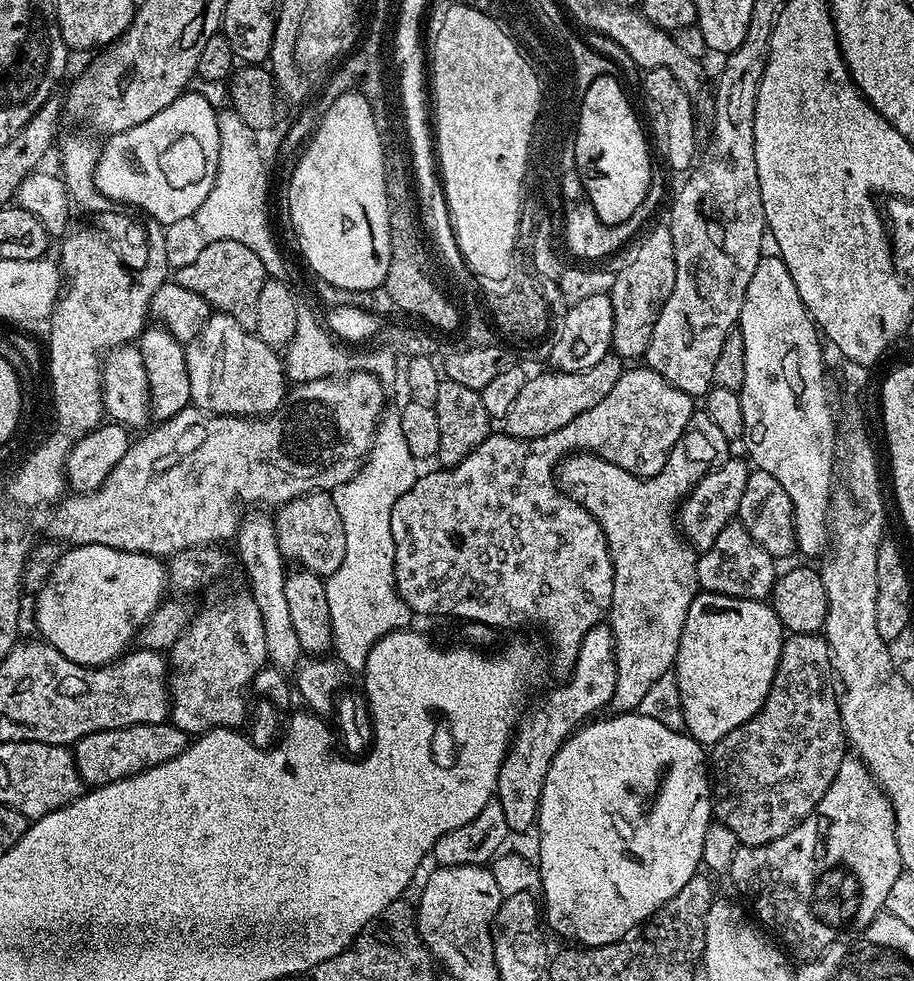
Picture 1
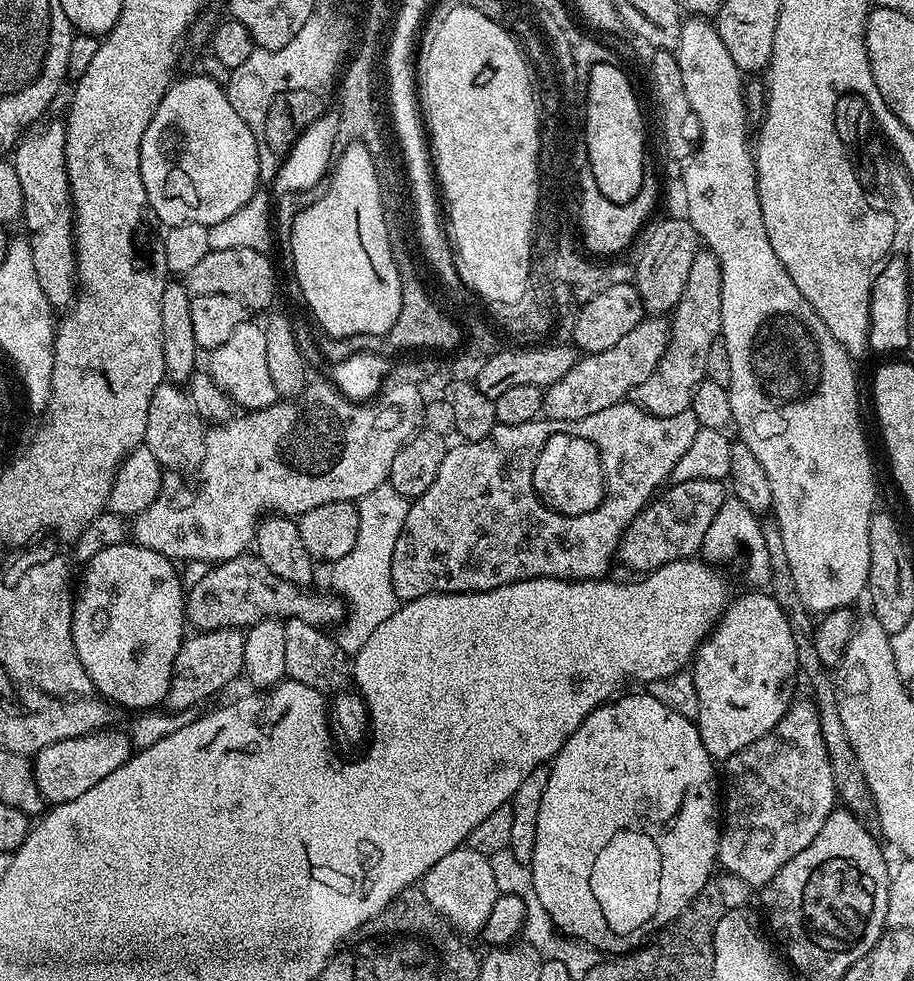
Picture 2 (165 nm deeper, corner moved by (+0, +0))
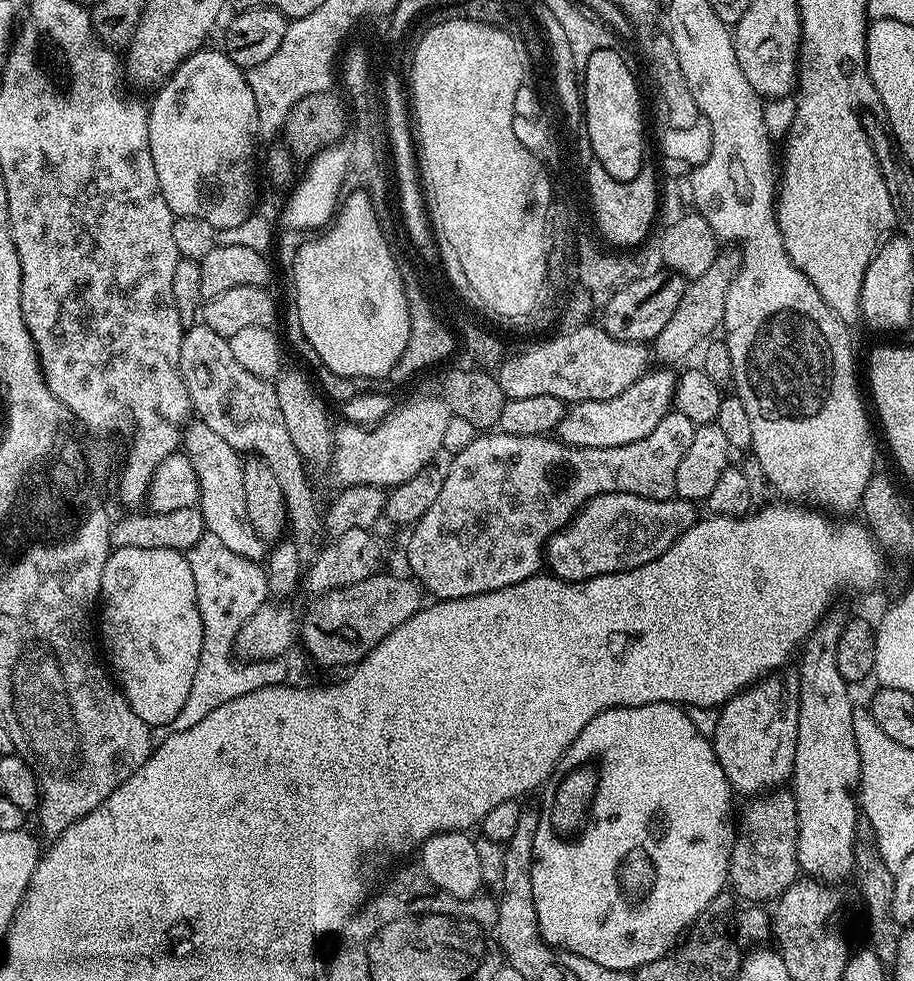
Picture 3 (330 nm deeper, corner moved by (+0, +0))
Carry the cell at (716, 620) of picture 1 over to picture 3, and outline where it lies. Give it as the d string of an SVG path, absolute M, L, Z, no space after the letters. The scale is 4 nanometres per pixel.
M781 670L769 672L762 680L757 680L748 688L743 688L719 709L718 726L710 738L712 749L726 774L728 785L733 793L744 795L744 798L755 798L767 794L792 779L794 754L798 742L798 702L800 701L800 677L795 671Z

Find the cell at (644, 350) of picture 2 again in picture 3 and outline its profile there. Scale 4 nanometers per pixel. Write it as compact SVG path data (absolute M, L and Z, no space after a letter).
M721 251L716 260L694 281L685 287L682 302L678 302L678 310L670 314L670 322L656 335L655 340L651 341L650 352L653 357L660 359L659 363L664 366L676 366L679 360L684 360L693 355L698 346L698 342L709 339L712 332L721 327L724 322L724 311L726 310L726 296L730 290L730 282L736 271L740 268L739 255L734 251Z

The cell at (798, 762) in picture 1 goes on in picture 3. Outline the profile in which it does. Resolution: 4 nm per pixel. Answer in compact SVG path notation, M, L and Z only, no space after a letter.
M773 790L749 799L745 804L748 805L741 816L739 813L736 825L728 884L741 901L770 902L795 884L800 872L796 800L791 791Z

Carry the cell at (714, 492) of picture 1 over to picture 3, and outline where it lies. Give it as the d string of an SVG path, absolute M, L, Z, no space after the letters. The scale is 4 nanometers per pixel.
M603 492L601 496L586 501L570 523L565 528L559 528L548 539L544 550L547 571L559 580L582 582L595 576L629 572L638 566L646 566L646 562L654 562L654 558L666 554L666 550L670 550L670 546L674 546L674 542L678 542L678 538L682 538L682 534L686 534L686 530L696 524L696 508L693 501L679 498L655 500L629 492Z

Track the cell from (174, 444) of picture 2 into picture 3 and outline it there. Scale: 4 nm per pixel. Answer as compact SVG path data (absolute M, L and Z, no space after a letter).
M192 422L185 427L182 451L190 458L198 474L198 507L204 519L207 535L219 538L227 549L246 560L263 561L266 556L265 541L261 540L258 534L254 534L254 526L250 526L250 518L246 518L246 498L242 490L244 465L241 453L201 422Z

